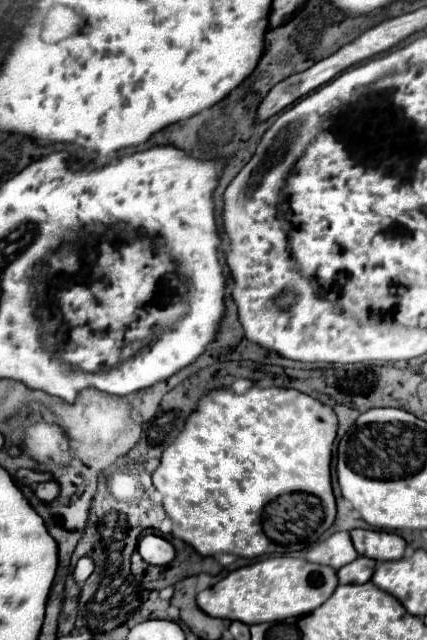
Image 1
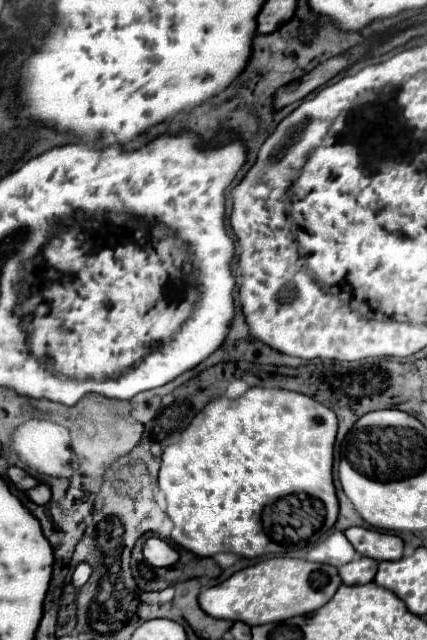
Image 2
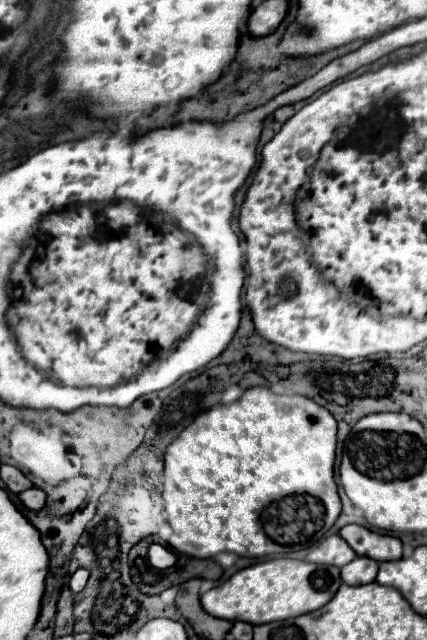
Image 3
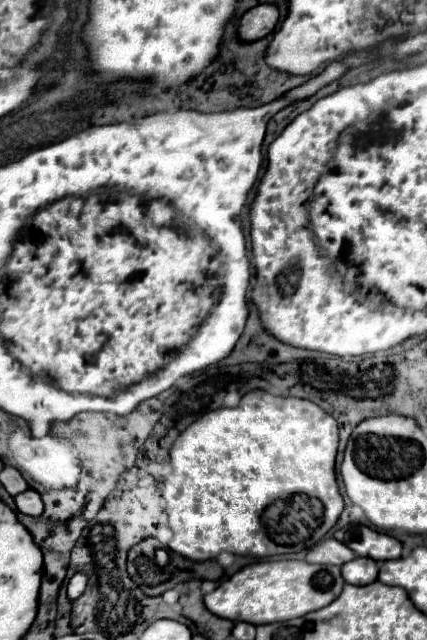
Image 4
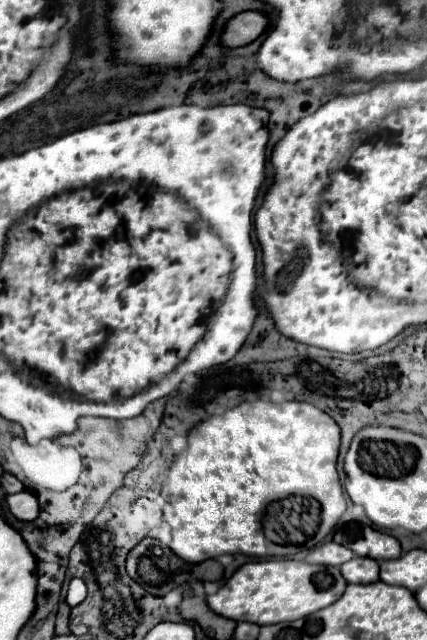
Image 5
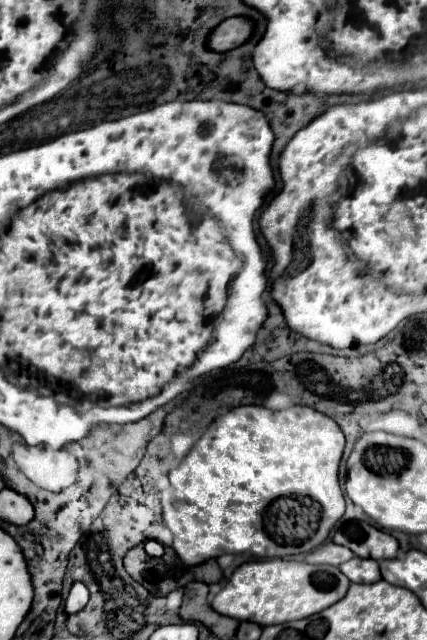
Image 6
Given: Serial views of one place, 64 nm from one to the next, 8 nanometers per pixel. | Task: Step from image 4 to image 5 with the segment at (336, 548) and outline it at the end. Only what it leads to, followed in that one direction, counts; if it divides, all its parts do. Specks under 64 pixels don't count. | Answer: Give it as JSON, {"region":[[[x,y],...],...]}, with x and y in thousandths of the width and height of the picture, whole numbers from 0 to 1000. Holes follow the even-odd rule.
{"region":[[[759,847],[740,856],[731,856],[717,869],[717,878],[726,881],[773,881],[773,884],[796,884],[806,878],[815,878],[829,869],[829,863],[820,863],[820,856],[787,850],[787,847]]]}

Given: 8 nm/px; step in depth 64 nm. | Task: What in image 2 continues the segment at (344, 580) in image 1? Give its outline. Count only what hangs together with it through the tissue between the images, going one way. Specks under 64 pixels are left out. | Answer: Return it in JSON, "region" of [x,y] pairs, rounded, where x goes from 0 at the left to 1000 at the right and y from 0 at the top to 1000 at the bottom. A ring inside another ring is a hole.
{"region":[[[838,869],[824,878],[806,881],[792,894],[796,894],[796,903],[801,903],[806,913],[829,916],[829,913],[862,913],[862,909],[871,909],[876,900],[881,900],[881,891],[885,891],[885,878],[881,875]]]}

